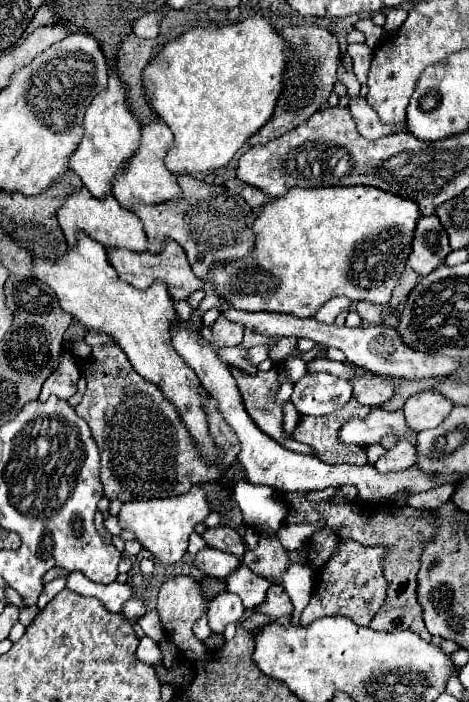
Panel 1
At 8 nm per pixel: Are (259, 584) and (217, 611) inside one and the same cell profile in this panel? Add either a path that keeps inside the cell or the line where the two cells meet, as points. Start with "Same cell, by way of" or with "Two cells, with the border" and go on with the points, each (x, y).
Two cells, with the border (226, 590), (230, 593), (235, 593), (236, 595), (238, 595), (238, 597), (242, 599), (242, 603), (244, 604), (245, 609)

